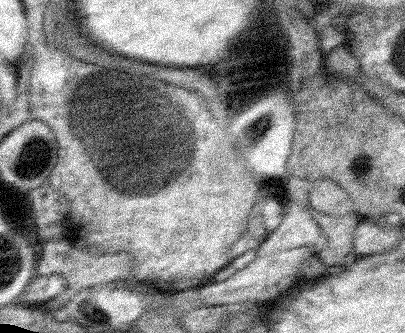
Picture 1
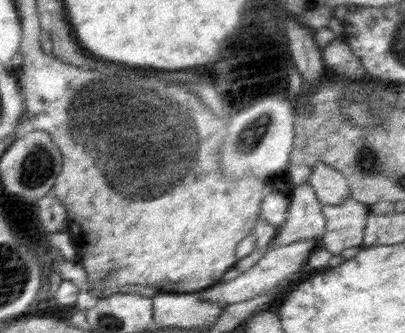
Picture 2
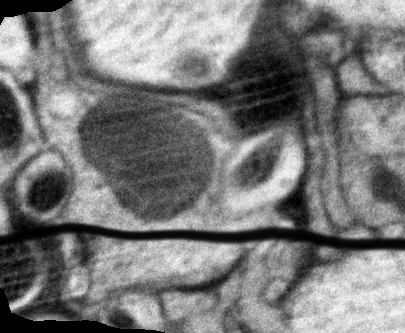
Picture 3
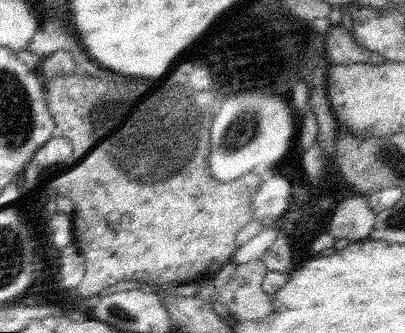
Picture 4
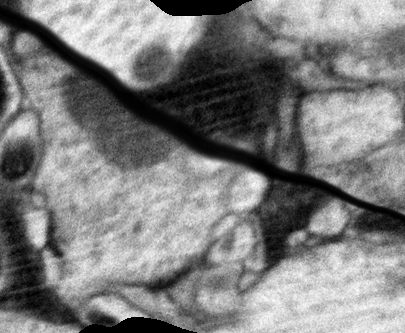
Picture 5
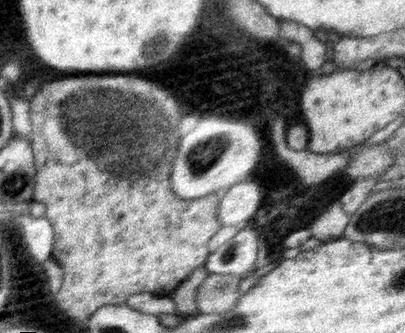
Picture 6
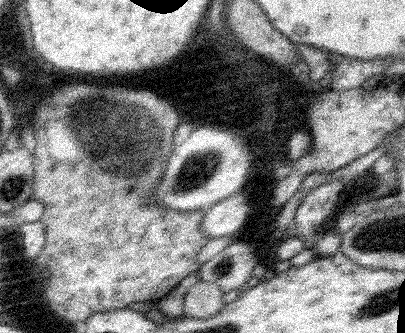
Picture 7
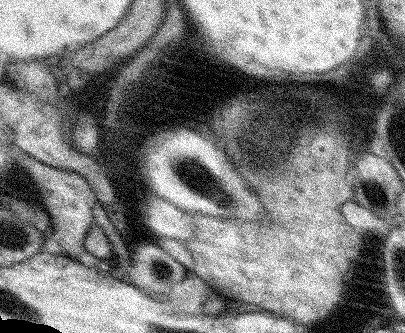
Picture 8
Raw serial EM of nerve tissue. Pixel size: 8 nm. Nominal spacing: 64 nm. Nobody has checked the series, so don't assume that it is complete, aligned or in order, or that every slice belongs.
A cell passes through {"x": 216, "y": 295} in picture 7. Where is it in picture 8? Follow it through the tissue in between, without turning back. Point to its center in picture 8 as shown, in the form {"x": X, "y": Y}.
{"x": 187, "y": 296}

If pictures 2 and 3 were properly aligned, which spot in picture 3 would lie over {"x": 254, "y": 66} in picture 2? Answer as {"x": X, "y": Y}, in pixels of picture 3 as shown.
{"x": 268, "y": 86}

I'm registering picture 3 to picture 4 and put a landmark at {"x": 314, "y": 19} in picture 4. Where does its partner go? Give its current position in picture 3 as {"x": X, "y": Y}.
{"x": 327, "y": 56}

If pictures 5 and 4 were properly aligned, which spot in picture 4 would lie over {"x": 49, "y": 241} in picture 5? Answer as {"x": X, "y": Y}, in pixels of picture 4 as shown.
{"x": 70, "y": 239}

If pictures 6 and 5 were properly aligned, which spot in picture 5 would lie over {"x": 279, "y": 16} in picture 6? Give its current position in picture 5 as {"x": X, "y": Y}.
{"x": 276, "y": 37}

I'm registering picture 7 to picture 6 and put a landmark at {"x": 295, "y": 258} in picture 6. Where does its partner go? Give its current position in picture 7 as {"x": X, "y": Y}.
{"x": 289, "y": 270}

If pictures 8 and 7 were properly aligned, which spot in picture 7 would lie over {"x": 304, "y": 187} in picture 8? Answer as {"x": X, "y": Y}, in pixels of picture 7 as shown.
{"x": 82, "y": 185}

